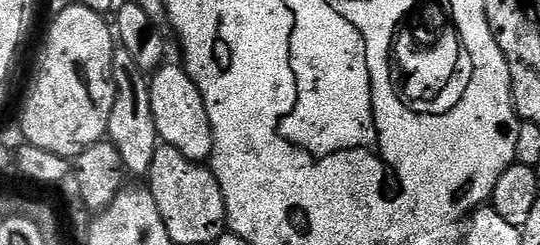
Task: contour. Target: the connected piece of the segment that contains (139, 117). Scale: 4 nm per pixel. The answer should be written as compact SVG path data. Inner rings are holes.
M116 47L113 58L113 82L115 83L115 101L113 114L109 114L109 126L106 139L117 146L117 154L121 154L121 162L127 167L132 177L146 177L153 166L153 154L160 146L157 126L153 122L153 106L151 105L151 85L148 73L137 66L137 61L129 55L129 50Z

